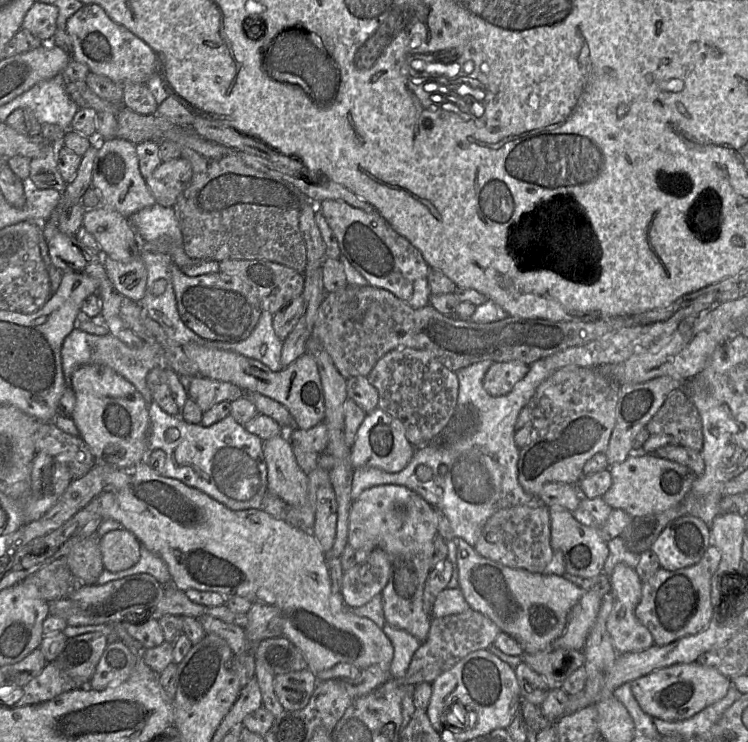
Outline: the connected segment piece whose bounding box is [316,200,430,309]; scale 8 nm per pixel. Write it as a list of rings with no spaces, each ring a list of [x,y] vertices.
[[[324,200],[316,203],[316,207],[321,210],[333,231],[341,254],[368,281],[370,286],[389,291],[416,309],[429,304],[430,266],[421,252],[405,237],[393,230],[378,211],[366,212],[338,200]]]

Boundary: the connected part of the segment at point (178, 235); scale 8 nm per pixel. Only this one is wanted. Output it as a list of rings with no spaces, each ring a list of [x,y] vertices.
[[[159,204],[146,207],[127,218],[142,241],[169,240],[183,246],[183,235],[173,207]]]

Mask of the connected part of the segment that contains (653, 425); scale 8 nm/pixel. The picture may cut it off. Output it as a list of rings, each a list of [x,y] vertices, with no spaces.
[[[682,388],[675,389],[664,401],[657,413],[647,423],[645,428],[648,430],[650,435],[670,435],[677,440],[677,444],[700,451],[703,446],[703,432],[702,422],[698,414],[697,408],[694,406],[690,398],[687,396]]]

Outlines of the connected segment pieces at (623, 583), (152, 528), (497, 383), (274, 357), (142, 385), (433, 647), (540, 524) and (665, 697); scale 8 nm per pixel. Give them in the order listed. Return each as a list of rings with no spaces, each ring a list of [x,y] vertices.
[[[619,563],[609,575],[613,607],[607,621],[607,630],[610,634],[613,647],[618,654],[638,652],[654,645],[650,631],[642,625],[635,616],[635,609],[641,599],[642,581],[636,571],[630,566]]]
[[[145,460],[131,471],[130,481],[116,491],[98,494],[101,517],[119,522],[150,552],[160,556],[171,575],[171,585],[181,591],[196,589],[217,592],[224,597],[240,596],[253,604],[272,605],[280,610],[282,636],[303,654],[308,669],[315,675],[340,662],[364,670],[373,665],[390,670],[394,647],[390,639],[372,620],[353,613],[339,593],[334,593],[325,553],[312,533],[292,527],[261,509],[231,510],[204,492],[177,479],[157,474]]]
[[[521,361],[493,362],[483,377],[485,390],[491,396],[509,393],[529,371],[529,365]]]
[[[262,310],[256,327],[245,340],[235,343],[214,342],[207,344],[209,347],[232,351],[257,360],[274,372],[283,369],[280,361],[283,340],[275,334],[273,314],[268,311]]]
[[[74,328],[62,344],[61,364],[67,387],[70,387],[71,376],[78,367],[86,364],[108,366],[130,382],[141,394],[148,406],[152,402],[152,396],[146,384],[146,375],[154,367],[163,365],[161,354],[162,346],[156,343],[156,341],[153,343],[144,342],[141,348],[130,348],[111,334],[97,336]]]
[[[471,608],[462,614],[431,619],[428,636],[414,653],[405,675],[389,679],[373,692],[377,697],[381,697],[400,684],[432,684],[439,675],[453,668],[469,654],[478,650],[488,650],[500,633],[500,628],[492,620]]]
[[[519,505],[502,509],[492,515],[474,546],[476,552],[506,567],[542,574],[553,557],[549,509]]]
[[[692,662],[655,670],[631,682],[631,689],[641,709],[652,718],[680,721],[722,699],[731,685],[731,679],[718,670]]]

